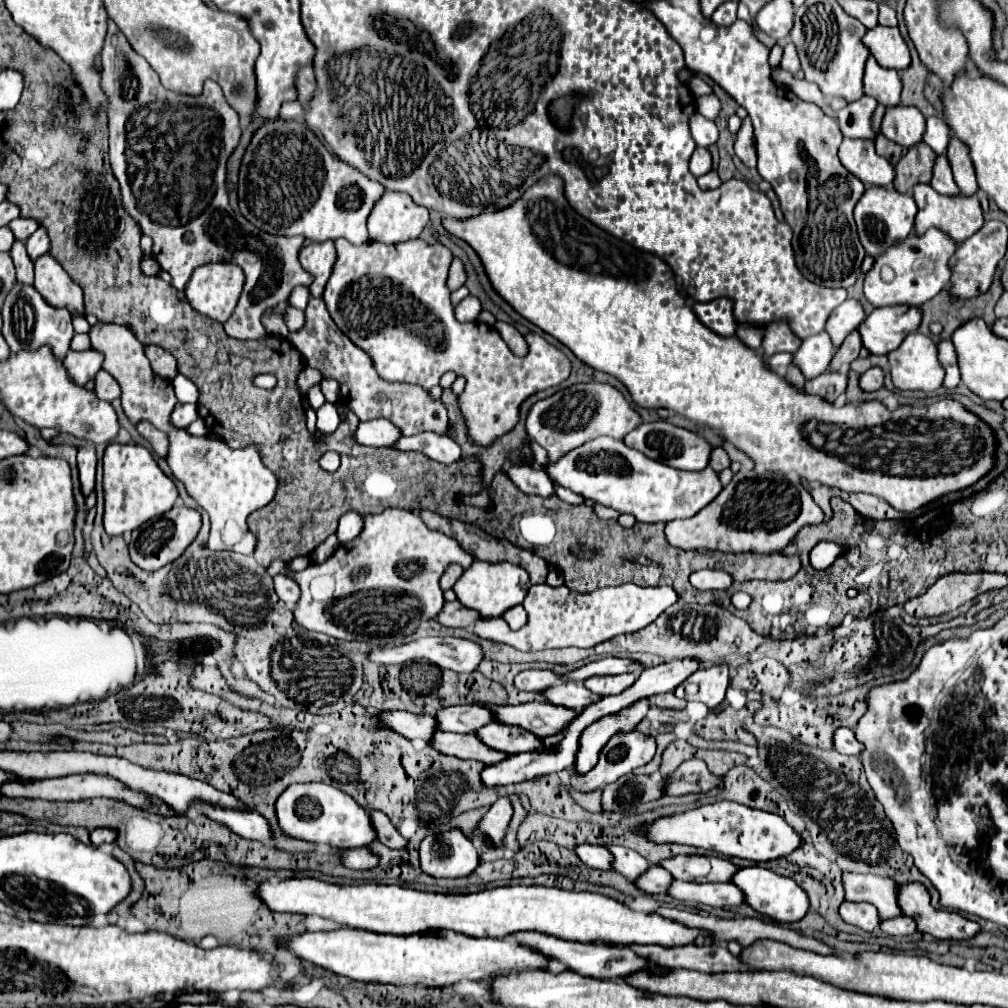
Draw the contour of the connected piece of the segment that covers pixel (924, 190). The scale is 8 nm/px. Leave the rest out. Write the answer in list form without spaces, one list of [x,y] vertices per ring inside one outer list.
[[[916,185],[914,201],[918,205],[916,235],[924,235],[928,229],[934,227],[934,229],[946,233],[948,237],[952,237],[952,241],[960,245],[962,241],[972,237],[984,225],[984,217],[982,217],[978,197],[964,197],[964,195],[960,195],[960,197],[940,197],[940,193],[936,193],[930,185]]]

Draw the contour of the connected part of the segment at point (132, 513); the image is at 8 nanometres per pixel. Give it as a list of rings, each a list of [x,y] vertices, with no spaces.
[[[110,443],[104,451],[104,529],[108,535],[124,535],[148,519],[172,509],[178,489],[162,473],[150,451],[142,445]]]

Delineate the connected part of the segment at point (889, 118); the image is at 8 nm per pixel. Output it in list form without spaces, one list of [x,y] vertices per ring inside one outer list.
[[[898,105],[896,109],[886,109],[886,115],[882,119],[882,135],[904,149],[920,145],[924,129],[926,119],[916,107]]]

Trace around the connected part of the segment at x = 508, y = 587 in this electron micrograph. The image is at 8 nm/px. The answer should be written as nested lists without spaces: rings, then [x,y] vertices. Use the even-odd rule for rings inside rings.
[[[474,561],[470,569],[466,569],[462,573],[462,577],[456,581],[456,585],[452,587],[458,601],[480,613],[482,619],[496,619],[502,617],[510,607],[520,605],[530,589],[530,577],[524,569],[520,569],[518,565],[512,563],[496,563],[496,565],[488,565],[486,561]]]

